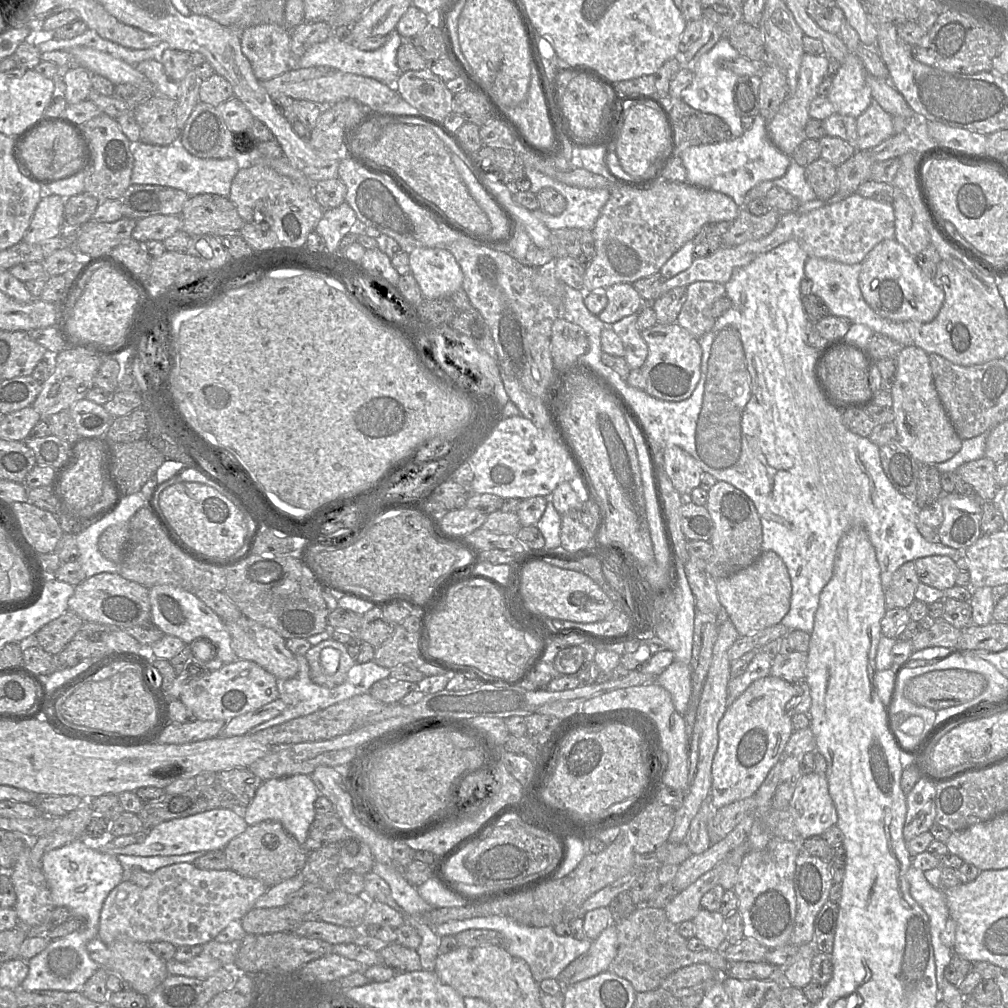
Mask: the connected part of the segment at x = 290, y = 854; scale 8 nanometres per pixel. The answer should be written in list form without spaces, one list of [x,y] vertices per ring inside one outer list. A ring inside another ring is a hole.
[[[263,821],[248,826],[224,848],[228,869],[238,874],[257,879],[267,887],[294,877],[306,863],[308,852],[276,821]]]

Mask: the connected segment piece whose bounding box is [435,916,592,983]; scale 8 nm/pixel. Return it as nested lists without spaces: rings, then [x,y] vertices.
[[[506,916],[475,917],[460,921],[448,921],[435,928],[439,936],[453,935],[470,930],[485,929],[500,932],[506,938],[505,949],[512,955],[523,959],[529,966],[537,983],[545,979],[557,979],[558,975],[576,958],[588,952],[591,942],[588,939],[577,940],[570,936],[558,936],[553,927],[534,927],[519,924]]]

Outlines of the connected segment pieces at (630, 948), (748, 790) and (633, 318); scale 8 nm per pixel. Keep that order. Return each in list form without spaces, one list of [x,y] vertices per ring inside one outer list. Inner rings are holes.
[[[642,905],[628,918],[614,925],[617,929],[618,948],[608,971],[628,980],[637,993],[660,988],[664,978],[692,964],[708,964],[722,976],[727,973],[728,961],[723,957],[721,950],[690,950],[687,947],[687,939],[680,935],[677,925],[669,921],[662,908]]]
[[[769,675],[754,681],[727,707],[718,724],[718,748],[712,763],[710,798],[714,810],[754,796],[772,767],[783,759],[785,746],[794,732],[792,717],[786,713],[785,706],[795,694],[796,683]]]
[[[633,313],[611,325],[624,346],[624,358],[631,370],[641,368],[648,355],[648,346],[637,328],[639,313]]]

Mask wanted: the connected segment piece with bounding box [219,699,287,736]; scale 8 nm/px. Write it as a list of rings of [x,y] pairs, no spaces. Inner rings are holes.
[[[276,699],[256,710],[229,720],[219,736],[248,734],[253,727],[280,715],[286,707],[287,705],[282,700]]]

